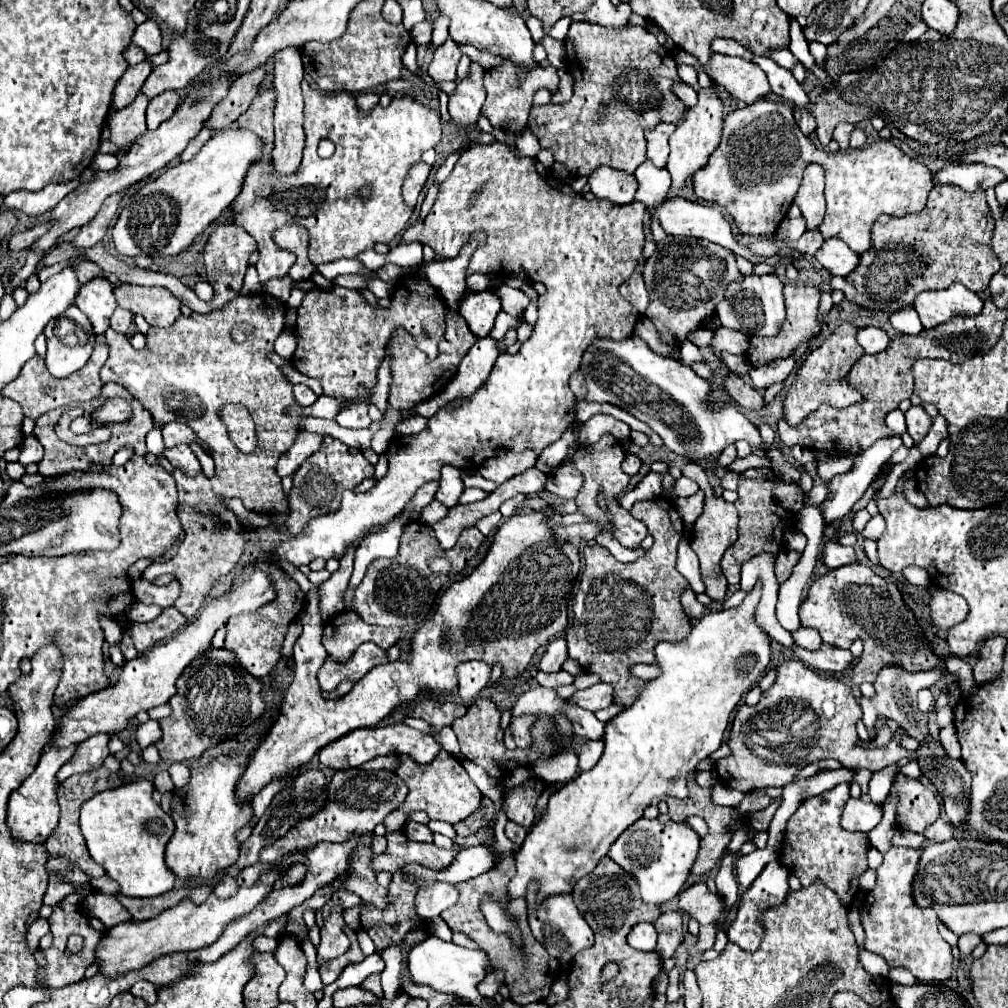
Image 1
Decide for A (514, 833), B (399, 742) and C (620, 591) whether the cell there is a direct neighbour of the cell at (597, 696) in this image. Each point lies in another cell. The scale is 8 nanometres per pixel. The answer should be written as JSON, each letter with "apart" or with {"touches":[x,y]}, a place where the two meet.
{"A":"apart","B":"apart","C":{"touches":[612,689]}}

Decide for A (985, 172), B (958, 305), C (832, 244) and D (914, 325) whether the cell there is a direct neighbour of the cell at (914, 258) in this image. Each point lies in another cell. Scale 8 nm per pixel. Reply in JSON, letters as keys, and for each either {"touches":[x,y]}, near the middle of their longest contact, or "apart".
{"A":{"touches":[959,187]},"B":{"touches":[945,289]},"C":{"touches":[850,272]},"D":{"touches":[900,309]}}

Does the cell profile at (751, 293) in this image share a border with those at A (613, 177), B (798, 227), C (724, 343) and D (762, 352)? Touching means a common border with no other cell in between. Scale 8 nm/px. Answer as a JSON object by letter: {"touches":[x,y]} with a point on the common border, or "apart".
{"A":"apart","B":"apart","C":{"touches":[736,329]},"D":{"touches":[784,320]}}

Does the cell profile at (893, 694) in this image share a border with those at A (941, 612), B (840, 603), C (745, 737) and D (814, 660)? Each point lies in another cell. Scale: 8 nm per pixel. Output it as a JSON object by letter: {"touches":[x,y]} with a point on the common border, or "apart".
{"A":"apart","B":{"touches":[904,669]},"C":{"touches":[861,711]},"D":"apart"}

